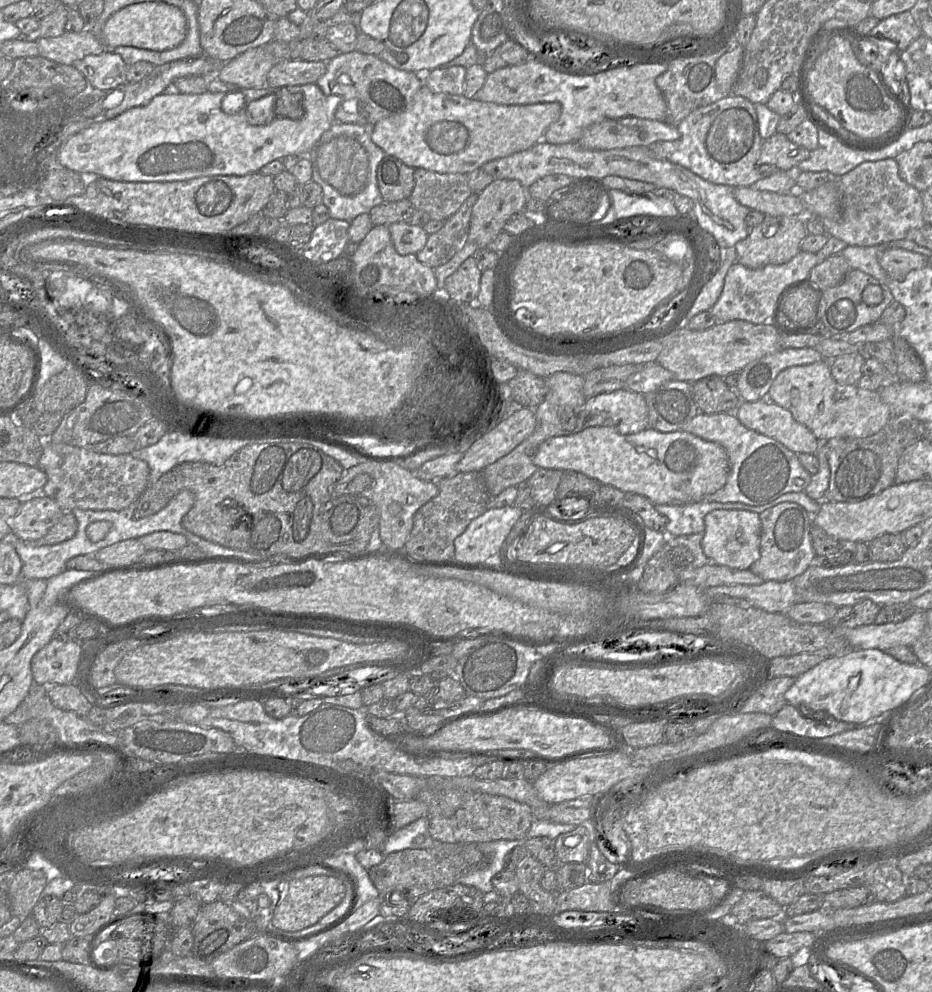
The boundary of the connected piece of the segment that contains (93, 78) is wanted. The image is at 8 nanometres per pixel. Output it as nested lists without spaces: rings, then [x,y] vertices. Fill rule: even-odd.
[[[105,49],[97,55],[87,55],[72,65],[85,76],[90,87],[95,89],[115,89],[127,82],[127,65],[113,49]]]

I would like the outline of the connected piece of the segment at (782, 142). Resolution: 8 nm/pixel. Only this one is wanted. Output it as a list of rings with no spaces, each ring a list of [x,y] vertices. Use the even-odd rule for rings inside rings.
[[[775,133],[762,141],[757,166],[770,164],[779,170],[789,170],[810,156],[808,149],[791,142],[787,135]]]

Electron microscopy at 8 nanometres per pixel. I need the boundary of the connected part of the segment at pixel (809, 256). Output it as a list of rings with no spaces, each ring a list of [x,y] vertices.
[[[801,251],[790,261],[780,265],[766,265],[750,269],[736,262],[728,270],[722,293],[710,309],[716,323],[744,320],[754,324],[770,321],[775,302],[781,291],[788,285],[809,279],[811,269],[818,263],[816,253]]]

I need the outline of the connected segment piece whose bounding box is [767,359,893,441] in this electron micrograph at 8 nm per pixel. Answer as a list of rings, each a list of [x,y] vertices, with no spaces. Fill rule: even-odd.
[[[825,359],[781,371],[769,389],[767,399],[791,412],[794,419],[809,428],[819,441],[871,436],[893,416],[877,391],[861,390],[856,385],[840,387],[831,375],[830,362]]]

